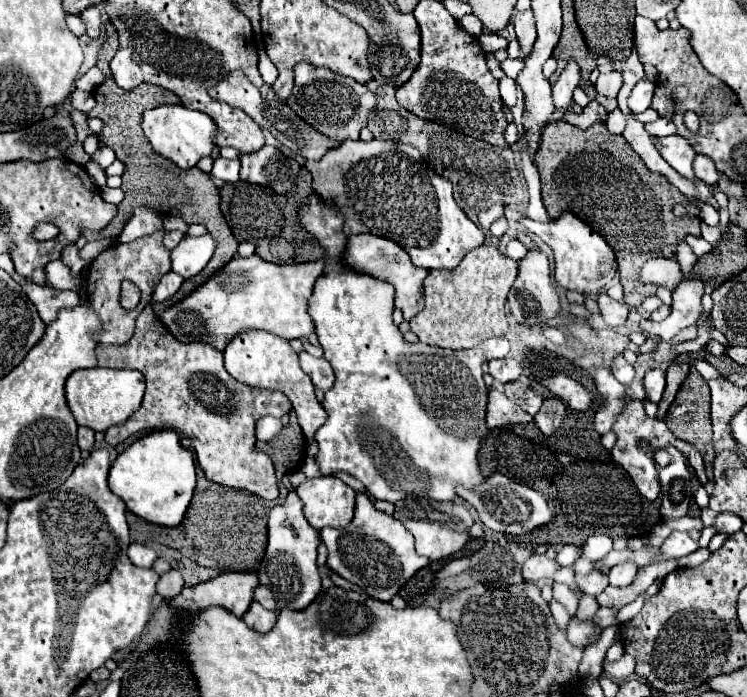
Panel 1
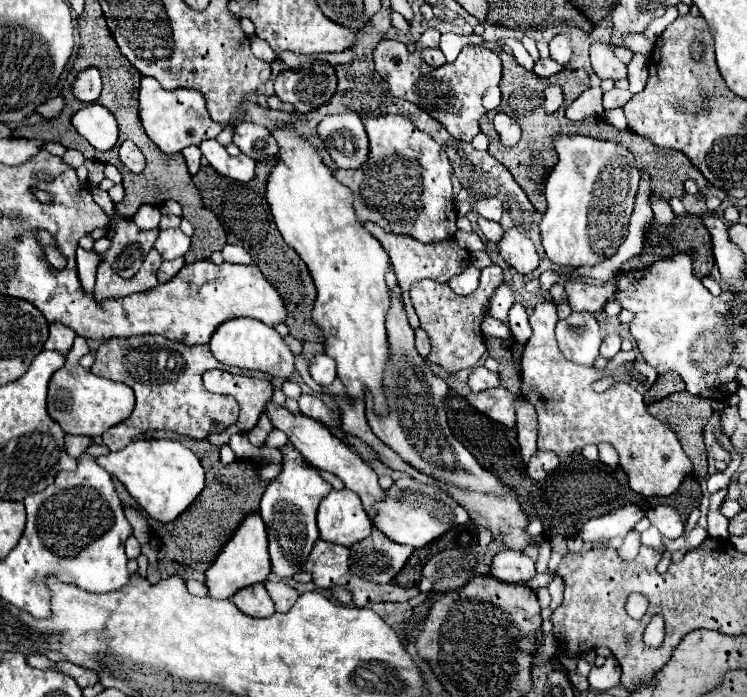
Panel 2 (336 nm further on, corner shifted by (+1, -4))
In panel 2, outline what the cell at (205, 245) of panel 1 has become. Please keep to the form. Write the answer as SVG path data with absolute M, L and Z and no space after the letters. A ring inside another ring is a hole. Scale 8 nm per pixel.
M180 228L160 230L160 236L154 244L154 248L160 252L164 260L174 260L184 256L190 250L190 246L192 246L192 240Z

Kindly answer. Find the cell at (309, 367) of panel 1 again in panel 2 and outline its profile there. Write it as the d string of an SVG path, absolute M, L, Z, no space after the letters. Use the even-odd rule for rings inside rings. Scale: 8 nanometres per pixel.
M318 354L310 360L310 376L320 384L320 386L330 386L336 378L336 364L330 356Z

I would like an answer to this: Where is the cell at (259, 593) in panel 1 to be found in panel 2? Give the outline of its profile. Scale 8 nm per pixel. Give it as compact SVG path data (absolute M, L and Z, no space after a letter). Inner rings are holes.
M266 582L264 586L276 606L276 612L288 612L294 606L298 598L298 590L294 590L292 586L286 586L284 582Z

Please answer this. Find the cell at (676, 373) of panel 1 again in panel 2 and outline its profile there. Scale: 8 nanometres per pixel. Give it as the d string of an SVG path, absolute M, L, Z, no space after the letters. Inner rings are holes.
M666 372L666 374L662 374L662 376L656 380L656 384L650 388L650 392L644 394L644 404L648 406L648 404L658 402L658 400L662 400L664 396L674 394L674 392L680 392L680 390L684 390L682 378L680 378L676 372Z

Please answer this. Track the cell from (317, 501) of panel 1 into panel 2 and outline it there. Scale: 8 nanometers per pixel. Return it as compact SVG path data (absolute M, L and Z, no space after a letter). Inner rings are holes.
M332 490L318 506L318 530L322 540L350 546L370 536L372 520L352 490Z

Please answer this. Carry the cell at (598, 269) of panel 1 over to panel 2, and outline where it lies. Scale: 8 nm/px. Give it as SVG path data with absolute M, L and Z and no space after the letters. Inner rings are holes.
M556 136L554 144L558 152L558 164L546 182L548 210L540 222L542 246L554 264L572 268L596 266L602 260L614 256L628 234L628 220L634 210L634 198L640 182L636 160L620 144L602 142L590 136Z

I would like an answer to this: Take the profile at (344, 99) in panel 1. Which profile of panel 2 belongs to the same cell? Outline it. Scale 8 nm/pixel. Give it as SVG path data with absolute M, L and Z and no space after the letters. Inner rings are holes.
M314 64L298 70L284 70L274 80L276 96L290 102L296 112L308 114L324 106L336 94L336 72L330 64Z

